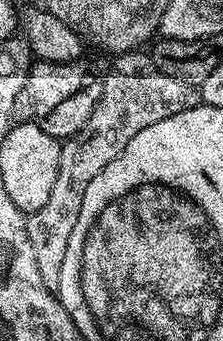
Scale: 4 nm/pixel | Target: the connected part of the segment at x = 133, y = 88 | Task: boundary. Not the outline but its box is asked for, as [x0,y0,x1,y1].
[25,52,202,291]

